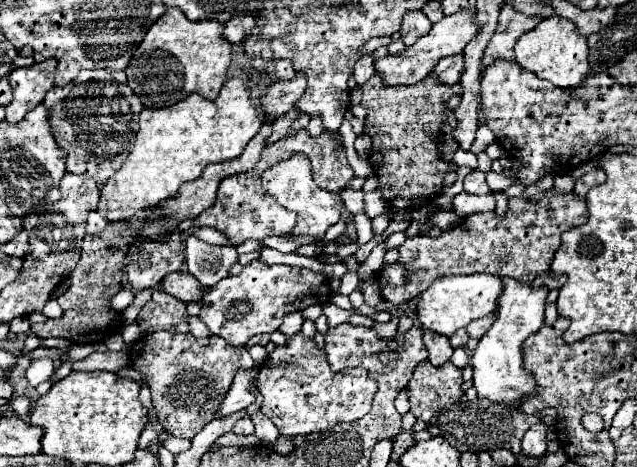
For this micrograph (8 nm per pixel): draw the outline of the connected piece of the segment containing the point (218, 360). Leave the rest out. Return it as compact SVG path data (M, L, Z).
M155 331L141 335L131 347L131 365L149 379L153 407L159 423L173 435L193 439L205 423L213 421L223 397L227 395L233 377L239 369L255 367L245 347L233 347L221 337L197 339L191 333L171 335Z

